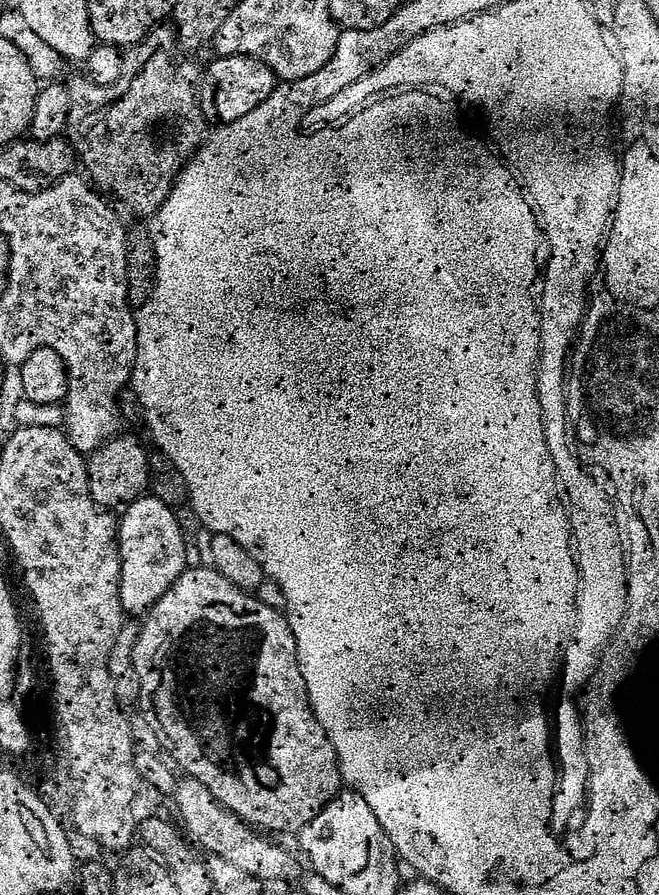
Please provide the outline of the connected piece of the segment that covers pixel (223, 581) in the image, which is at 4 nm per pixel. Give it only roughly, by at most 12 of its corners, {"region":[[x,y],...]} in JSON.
{"region":[[217,568],[156,601],[173,758],[261,829],[341,779],[281,609]]}

